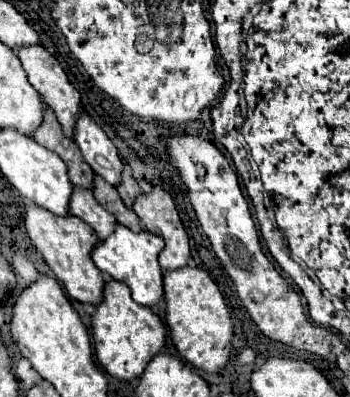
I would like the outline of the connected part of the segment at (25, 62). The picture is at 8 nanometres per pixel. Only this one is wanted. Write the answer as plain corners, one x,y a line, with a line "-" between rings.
36,43
36,45
24,45
24,47
18,47
16,51
24,71
28,73
28,81
32,83
32,87
40,93
42,101
54,109
62,129
66,131
68,137
72,137
72,131
74,131
74,121
78,117
78,111
80,111
80,93
72,87
72,83
68,81
64,69
60,67
60,63
46,51
44,45

